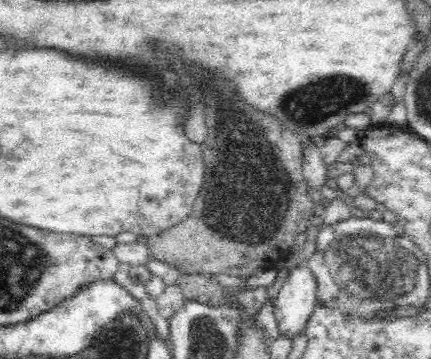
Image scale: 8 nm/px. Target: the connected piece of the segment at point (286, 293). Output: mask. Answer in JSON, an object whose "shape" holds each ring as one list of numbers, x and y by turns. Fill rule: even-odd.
{"shape":[[305,264,290,269,287,280,274,298,273,314,279,335,296,339,307,327,316,305,316,282]]}

